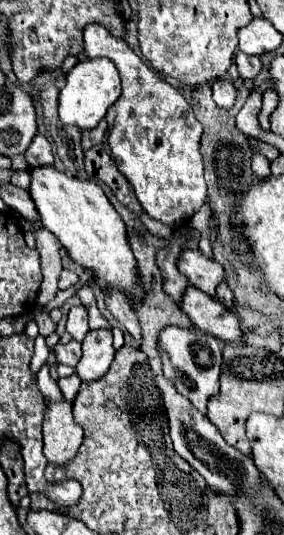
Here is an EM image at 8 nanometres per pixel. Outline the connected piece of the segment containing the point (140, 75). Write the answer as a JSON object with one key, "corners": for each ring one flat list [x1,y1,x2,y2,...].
{"corners":[[100,24,84,28,84,52,88,58,108,58,120,72,122,94,108,108,107,143,118,170,134,186,146,214,172,230,184,226,206,202,206,182,200,156,202,124,194,118,186,98,150,70,132,48,114,38]]}

